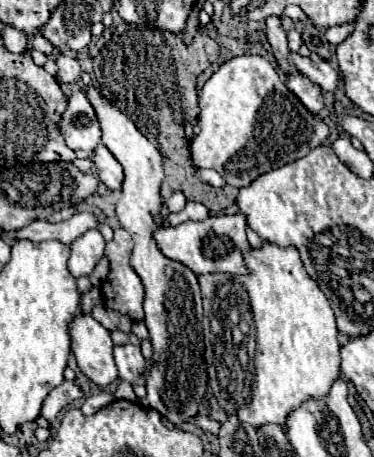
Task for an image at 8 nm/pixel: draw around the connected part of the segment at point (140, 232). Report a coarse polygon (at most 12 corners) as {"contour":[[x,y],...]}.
{"contour":[[94,89],[124,167],[120,225],[154,345],[144,407],[180,425],[208,385],[196,275],[154,241],[160,151]]}

